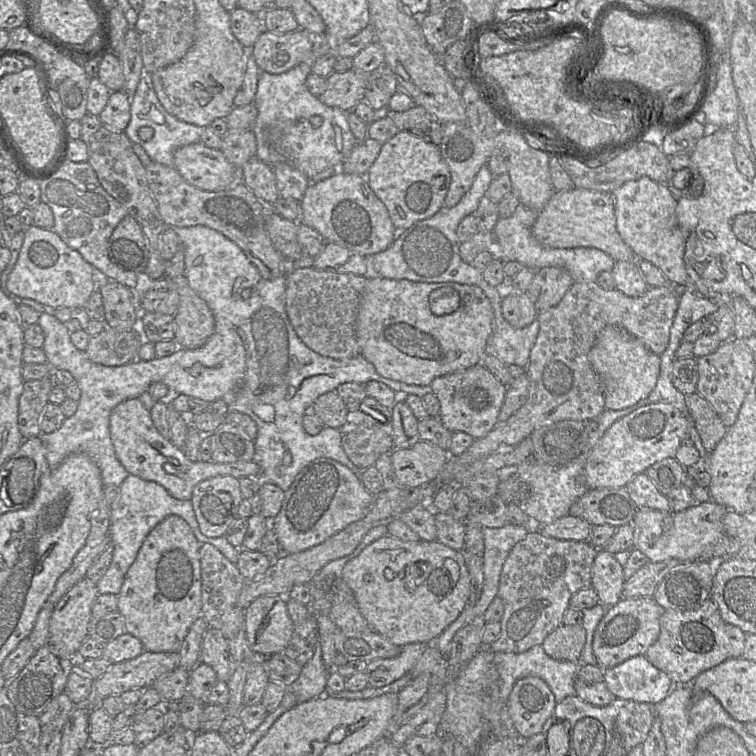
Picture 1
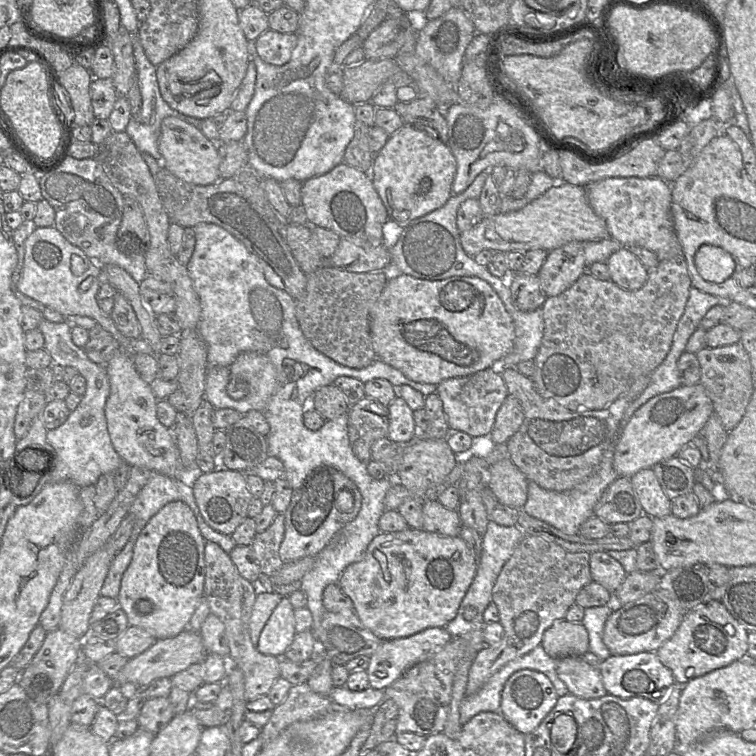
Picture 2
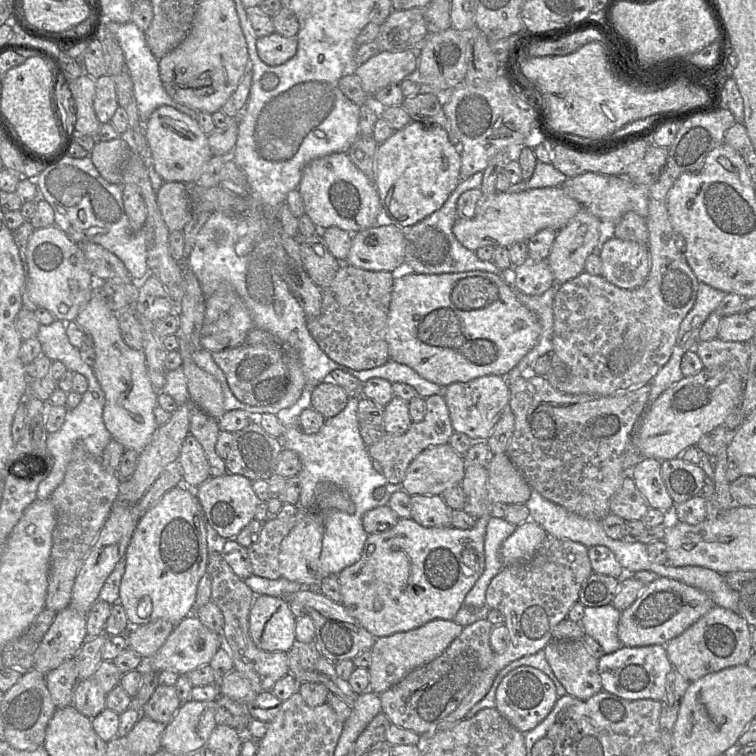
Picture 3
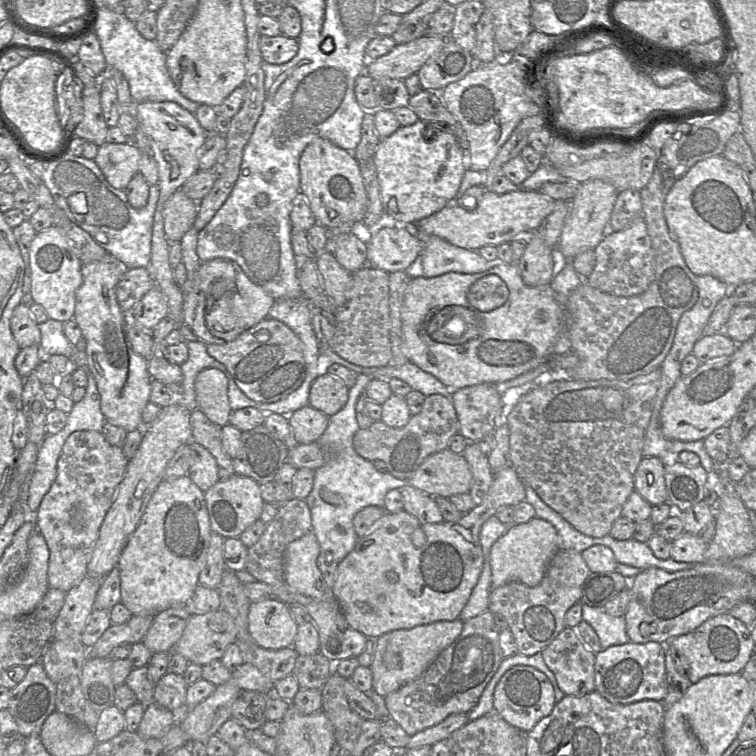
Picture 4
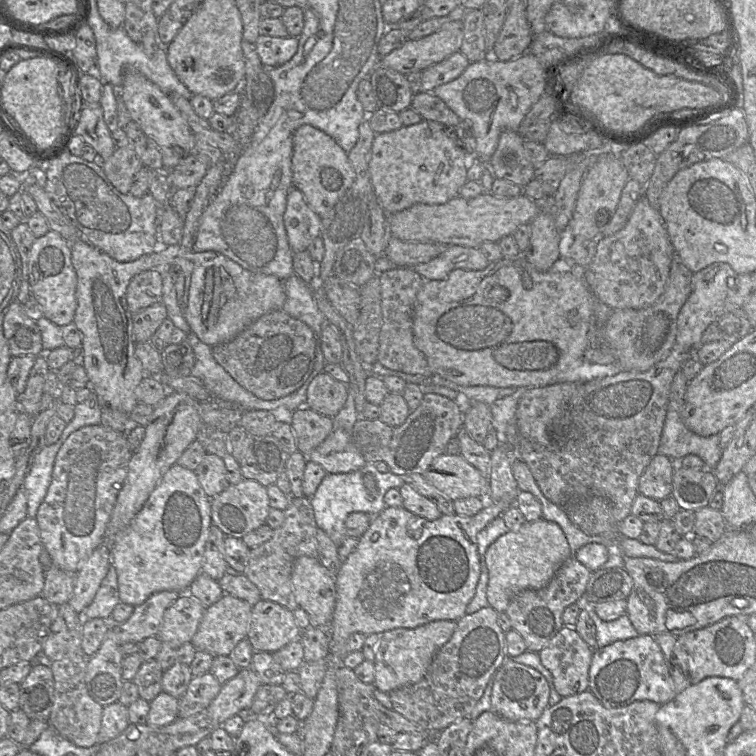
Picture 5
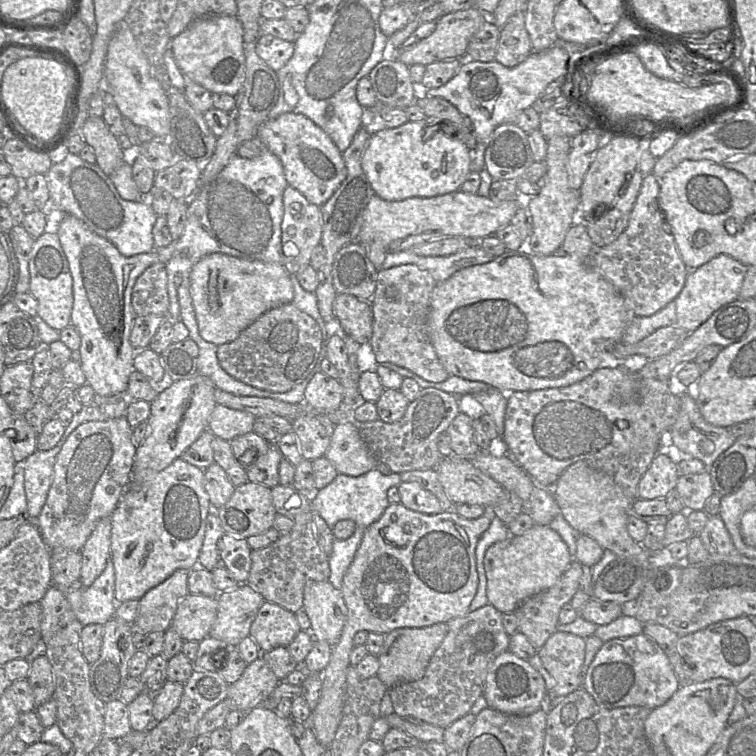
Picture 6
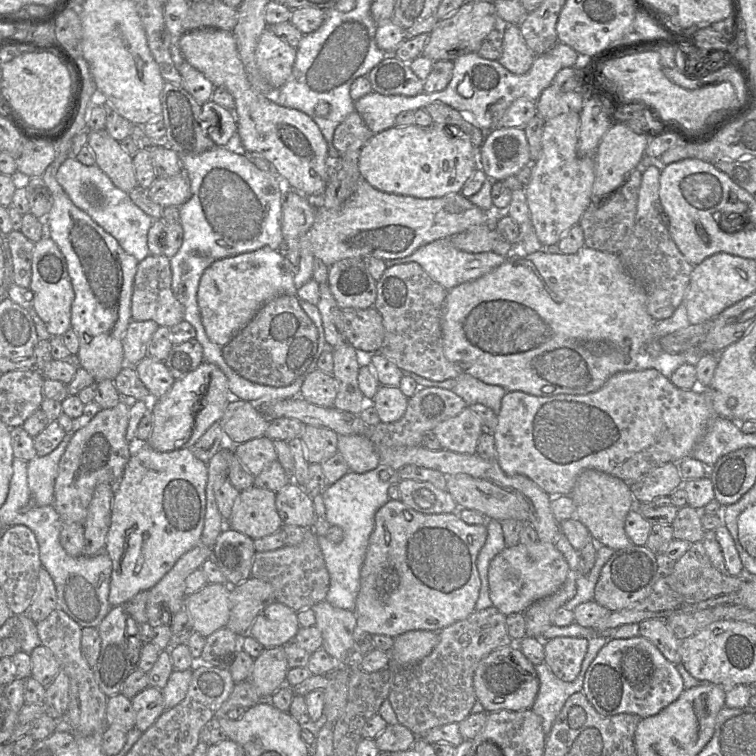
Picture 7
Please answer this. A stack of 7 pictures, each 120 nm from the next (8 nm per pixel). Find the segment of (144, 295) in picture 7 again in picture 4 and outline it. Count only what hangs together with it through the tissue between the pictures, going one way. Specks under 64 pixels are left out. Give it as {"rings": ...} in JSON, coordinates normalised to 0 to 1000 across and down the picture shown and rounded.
{"rings":[[[198,352],[168,356],[152,381],[159,407],[165,414],[172,414],[179,402],[204,378],[206,376]]]}

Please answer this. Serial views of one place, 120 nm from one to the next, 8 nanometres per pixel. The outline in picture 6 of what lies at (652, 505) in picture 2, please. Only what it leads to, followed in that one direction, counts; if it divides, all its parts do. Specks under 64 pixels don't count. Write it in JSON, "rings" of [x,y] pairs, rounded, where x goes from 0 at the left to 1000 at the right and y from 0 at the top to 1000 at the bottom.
{"rings":[[[870,599],[847,634],[843,657],[852,661],[880,660],[893,647],[899,623],[882,602]]]}

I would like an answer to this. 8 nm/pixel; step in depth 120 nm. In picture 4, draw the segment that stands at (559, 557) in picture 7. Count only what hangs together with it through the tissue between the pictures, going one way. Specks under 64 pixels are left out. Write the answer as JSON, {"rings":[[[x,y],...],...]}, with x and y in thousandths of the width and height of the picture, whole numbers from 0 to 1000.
{"rings":[[[708,684],[696,692],[677,693],[648,729],[649,779],[673,770],[687,770],[700,776],[713,774],[739,728],[737,701],[724,688]]]}

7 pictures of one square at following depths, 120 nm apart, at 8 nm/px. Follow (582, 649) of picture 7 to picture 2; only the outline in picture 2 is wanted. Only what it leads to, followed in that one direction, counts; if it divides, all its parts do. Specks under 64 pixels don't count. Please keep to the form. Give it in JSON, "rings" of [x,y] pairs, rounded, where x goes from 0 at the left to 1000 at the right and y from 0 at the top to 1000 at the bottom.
{"rings":[[[757,868],[737,874],[737,892],[753,918],[771,925],[791,925],[803,917],[794,888],[770,869]]]}

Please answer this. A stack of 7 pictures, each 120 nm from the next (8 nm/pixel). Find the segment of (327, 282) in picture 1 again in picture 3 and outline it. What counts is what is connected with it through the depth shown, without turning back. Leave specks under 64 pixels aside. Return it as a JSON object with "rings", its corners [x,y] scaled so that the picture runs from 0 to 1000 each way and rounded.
{"rings":[[[454,348],[437,377],[425,382],[423,414],[415,421],[406,421],[406,433],[423,460],[440,478],[468,489],[485,489],[504,484],[516,475],[511,434],[521,369],[515,358],[488,358]]]}

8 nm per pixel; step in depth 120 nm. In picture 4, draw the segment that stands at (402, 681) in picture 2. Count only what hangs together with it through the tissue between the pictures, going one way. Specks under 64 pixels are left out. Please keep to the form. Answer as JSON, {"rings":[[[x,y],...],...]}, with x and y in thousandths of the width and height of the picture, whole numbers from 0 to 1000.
{"rings":[[[644,807],[612,823],[610,839],[578,868],[554,897],[533,906],[508,923],[515,950],[528,958],[541,974],[578,959],[598,944],[619,943],[631,933],[639,913],[665,873],[660,852],[661,833],[655,827],[652,815]]]}

